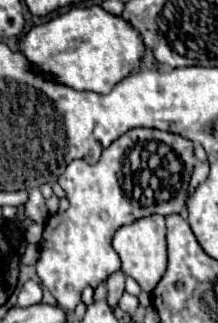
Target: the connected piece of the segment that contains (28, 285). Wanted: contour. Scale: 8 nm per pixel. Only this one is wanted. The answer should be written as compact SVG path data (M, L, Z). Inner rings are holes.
M27 281L18 293L18 305L26 307L41 302L41 287L37 287L35 281Z

